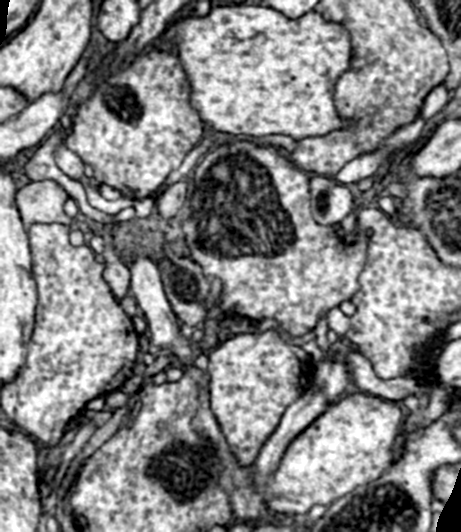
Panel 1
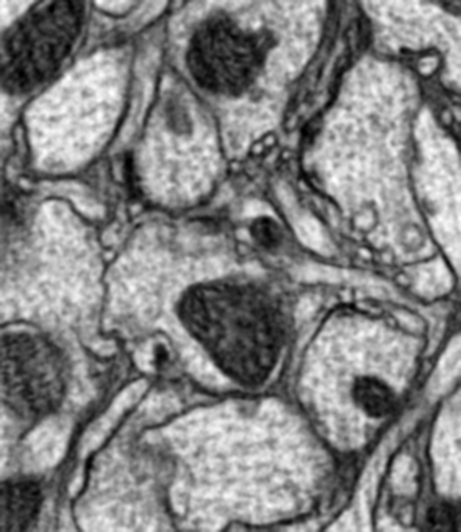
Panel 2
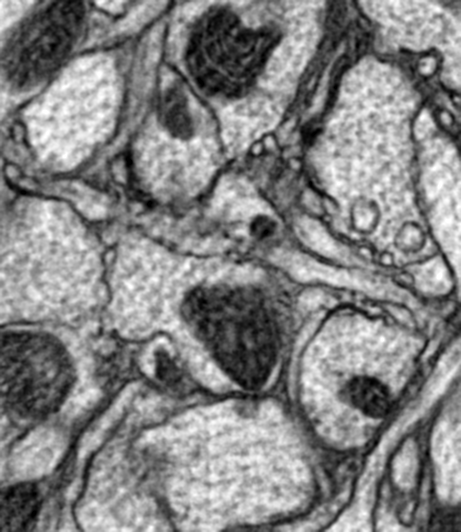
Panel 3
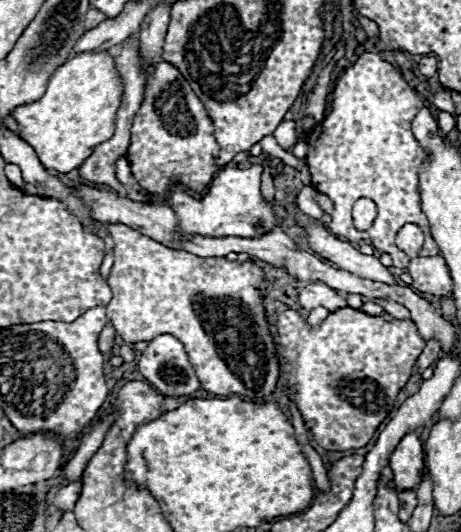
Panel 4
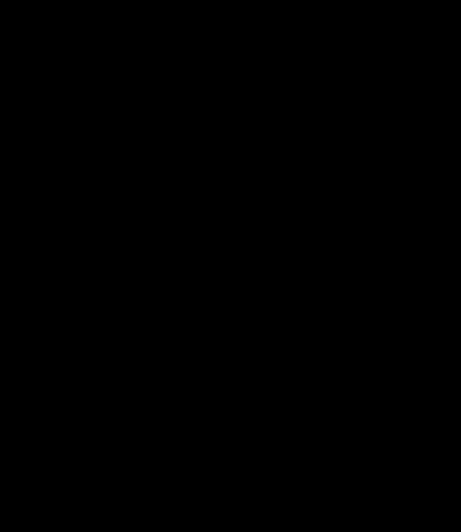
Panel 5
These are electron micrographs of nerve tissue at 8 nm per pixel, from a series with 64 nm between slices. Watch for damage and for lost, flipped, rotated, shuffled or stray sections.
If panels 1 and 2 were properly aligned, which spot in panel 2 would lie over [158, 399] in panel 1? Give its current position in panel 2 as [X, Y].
[266, 119]

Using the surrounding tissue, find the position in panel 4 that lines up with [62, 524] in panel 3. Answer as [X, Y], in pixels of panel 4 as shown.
[62, 524]

